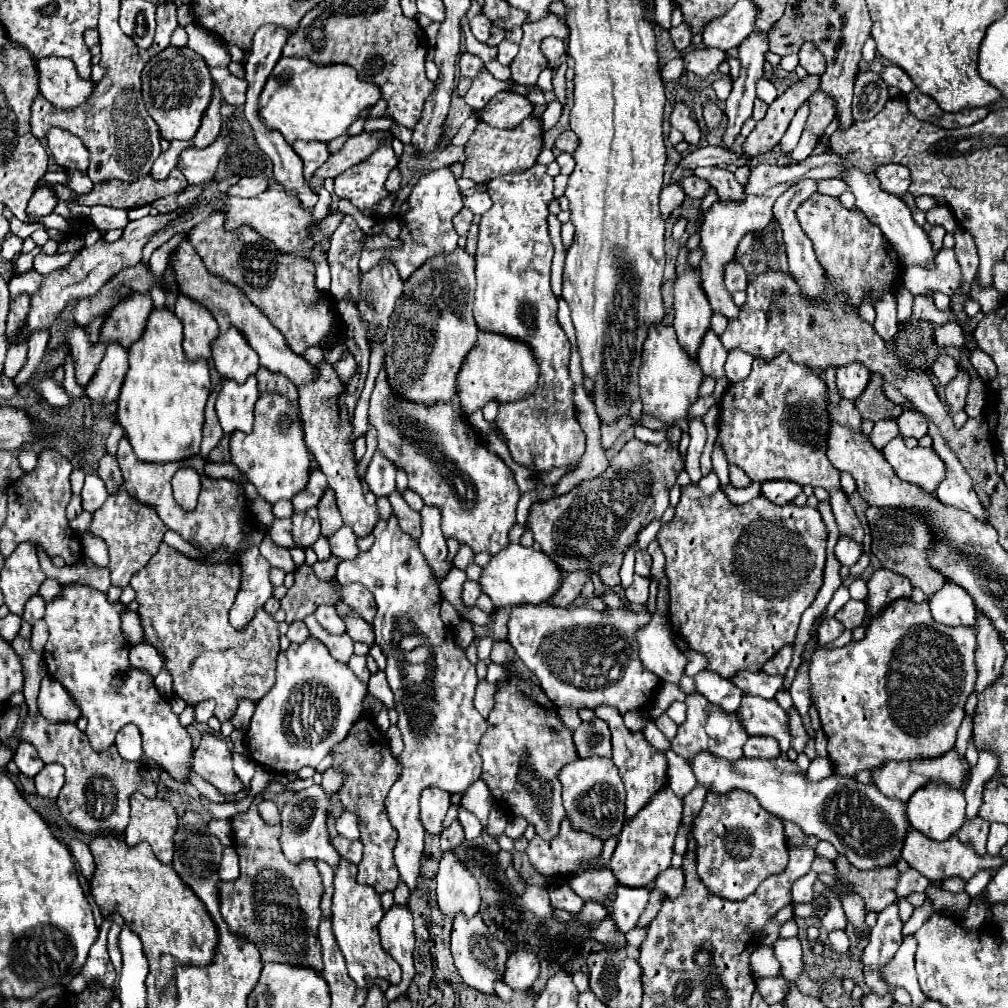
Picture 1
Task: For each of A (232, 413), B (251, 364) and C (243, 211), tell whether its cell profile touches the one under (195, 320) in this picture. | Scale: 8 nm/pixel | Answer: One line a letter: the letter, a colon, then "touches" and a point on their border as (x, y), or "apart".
A: apart
B: touches (210, 347)
C: apart

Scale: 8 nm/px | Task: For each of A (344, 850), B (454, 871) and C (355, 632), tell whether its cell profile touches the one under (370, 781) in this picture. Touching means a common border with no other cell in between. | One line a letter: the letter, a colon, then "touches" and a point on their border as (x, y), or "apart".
A: touches (362, 850)
B: apart
C: apart

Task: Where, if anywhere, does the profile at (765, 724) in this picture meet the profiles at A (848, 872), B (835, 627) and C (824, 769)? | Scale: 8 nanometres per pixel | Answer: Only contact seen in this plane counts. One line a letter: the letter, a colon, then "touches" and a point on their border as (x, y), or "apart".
A: apart
B: apart
C: apart

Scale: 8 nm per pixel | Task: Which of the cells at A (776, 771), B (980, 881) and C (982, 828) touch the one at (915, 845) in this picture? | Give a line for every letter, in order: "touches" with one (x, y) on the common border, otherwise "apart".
A: touches (904, 842)
B: touches (980, 871)
C: touches (970, 845)

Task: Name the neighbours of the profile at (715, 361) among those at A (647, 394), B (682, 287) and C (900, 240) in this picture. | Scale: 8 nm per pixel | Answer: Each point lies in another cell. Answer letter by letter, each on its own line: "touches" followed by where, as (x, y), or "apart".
A: touches (700, 367)
B: touches (700, 343)
C: apart

